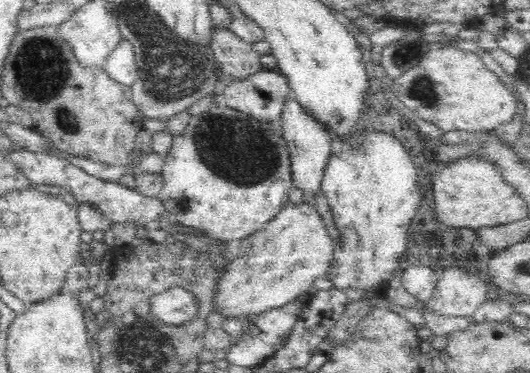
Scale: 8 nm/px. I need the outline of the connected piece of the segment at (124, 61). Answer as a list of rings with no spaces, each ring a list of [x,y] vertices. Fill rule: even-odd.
[[[127,40],[122,41],[120,47],[114,51],[114,55],[108,59],[105,72],[112,81],[132,91],[132,86],[137,79],[140,79],[140,73],[132,45]]]

